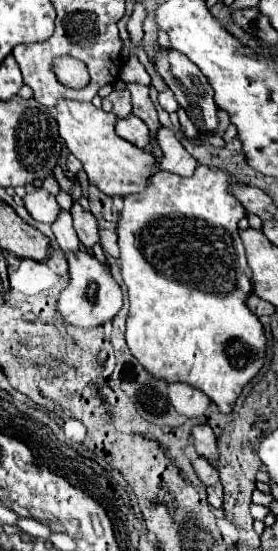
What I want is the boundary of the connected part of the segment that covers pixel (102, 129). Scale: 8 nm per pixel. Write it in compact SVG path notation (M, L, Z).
M62 100L54 110L54 118L60 126L60 136L64 138L68 150L82 162L90 184L96 186L100 192L104 192L106 196L124 198L148 186L148 178L158 166L158 160L152 152L130 144L114 132L118 120L114 114L108 114L102 108L96 108L88 102L80 104L74 100Z

